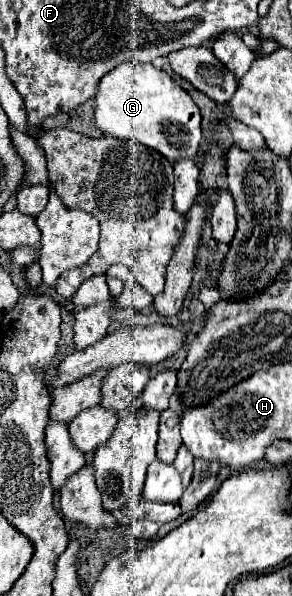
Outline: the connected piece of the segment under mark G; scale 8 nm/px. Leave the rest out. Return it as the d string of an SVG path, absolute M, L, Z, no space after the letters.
M129 60L109 72L95 96L95 126L115 138L137 140L163 154L171 164L179 158L195 160L201 146L201 112L191 96L153 64Z

